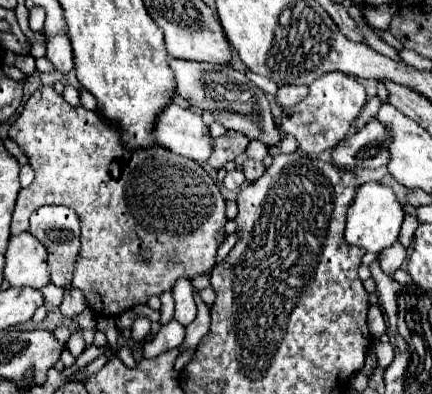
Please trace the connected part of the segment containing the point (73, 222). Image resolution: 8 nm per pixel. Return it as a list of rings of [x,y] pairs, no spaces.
[[[46,205],[32,213],[30,217],[30,233],[44,243],[48,249],[48,269],[50,269],[50,281],[56,287],[68,289],[72,283],[72,273],[76,267],[78,251],[80,251],[80,221],[78,215],[70,207],[62,205]]]

